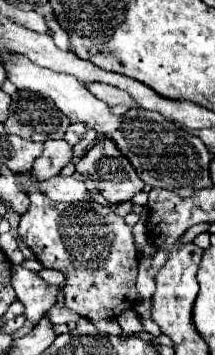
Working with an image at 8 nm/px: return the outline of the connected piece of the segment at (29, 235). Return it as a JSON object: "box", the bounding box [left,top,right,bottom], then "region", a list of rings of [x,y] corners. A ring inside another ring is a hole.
{"box":[18,183,138,321],"region":[[[28,183],[28,197],[32,203],[20,219],[18,237],[44,267],[64,273],[64,307],[94,321],[114,319],[122,311],[132,309],[138,301],[138,251],[132,227],[128,227],[112,207],[96,201],[84,201],[78,205],[54,203],[32,189],[32,183]]]}

